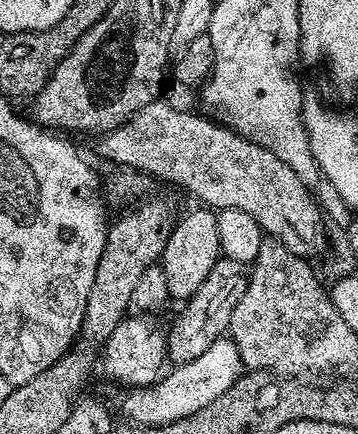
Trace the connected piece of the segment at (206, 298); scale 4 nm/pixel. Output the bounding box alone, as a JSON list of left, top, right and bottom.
[166,258,249,365]

